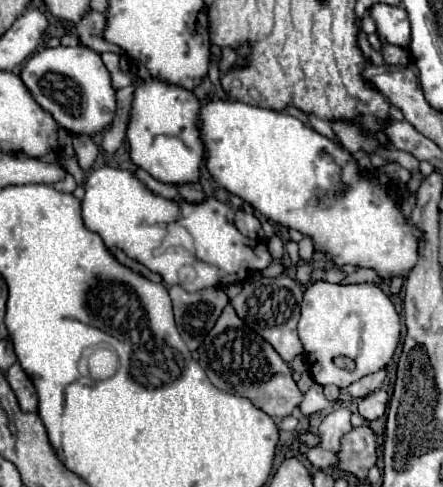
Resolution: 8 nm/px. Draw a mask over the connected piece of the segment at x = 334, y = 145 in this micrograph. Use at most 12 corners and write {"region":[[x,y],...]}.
{"region":[[207,101],[207,169],[335,267],[405,279],[423,231],[340,142]]}

